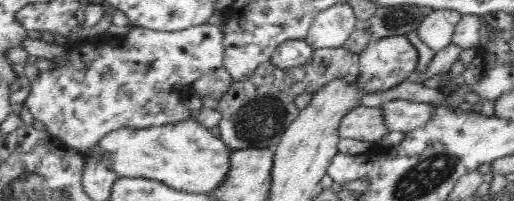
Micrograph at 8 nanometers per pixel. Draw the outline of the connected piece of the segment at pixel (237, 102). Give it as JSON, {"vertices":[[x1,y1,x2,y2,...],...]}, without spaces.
{"vertices":[[345,47,314,50,308,62,291,69,279,69,271,63,271,60,266,61,264,64,261,64,261,67,257,68,257,71,251,78,233,82,227,89,227,92,218,100,218,111,222,114,221,120,218,122,220,139,231,150,270,148,275,151,281,135,298,116,295,98,299,94,305,94,305,92,314,95,319,88,327,83,333,82,337,78,345,78,351,72,352,64,353,53]]}

